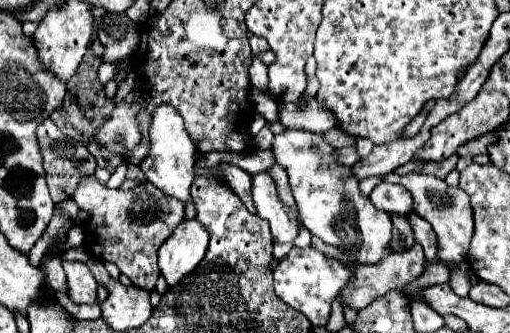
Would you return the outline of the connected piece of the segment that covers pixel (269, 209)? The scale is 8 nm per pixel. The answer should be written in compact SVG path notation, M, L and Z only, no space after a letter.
M268 172L252 174L252 194L258 214L270 222L274 242L294 244L298 236L298 224L290 214L290 208L278 200L276 184Z

